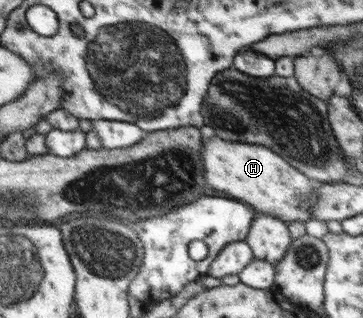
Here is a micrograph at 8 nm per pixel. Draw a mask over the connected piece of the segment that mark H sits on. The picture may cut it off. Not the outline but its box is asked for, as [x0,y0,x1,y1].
[203,135,313,222]

